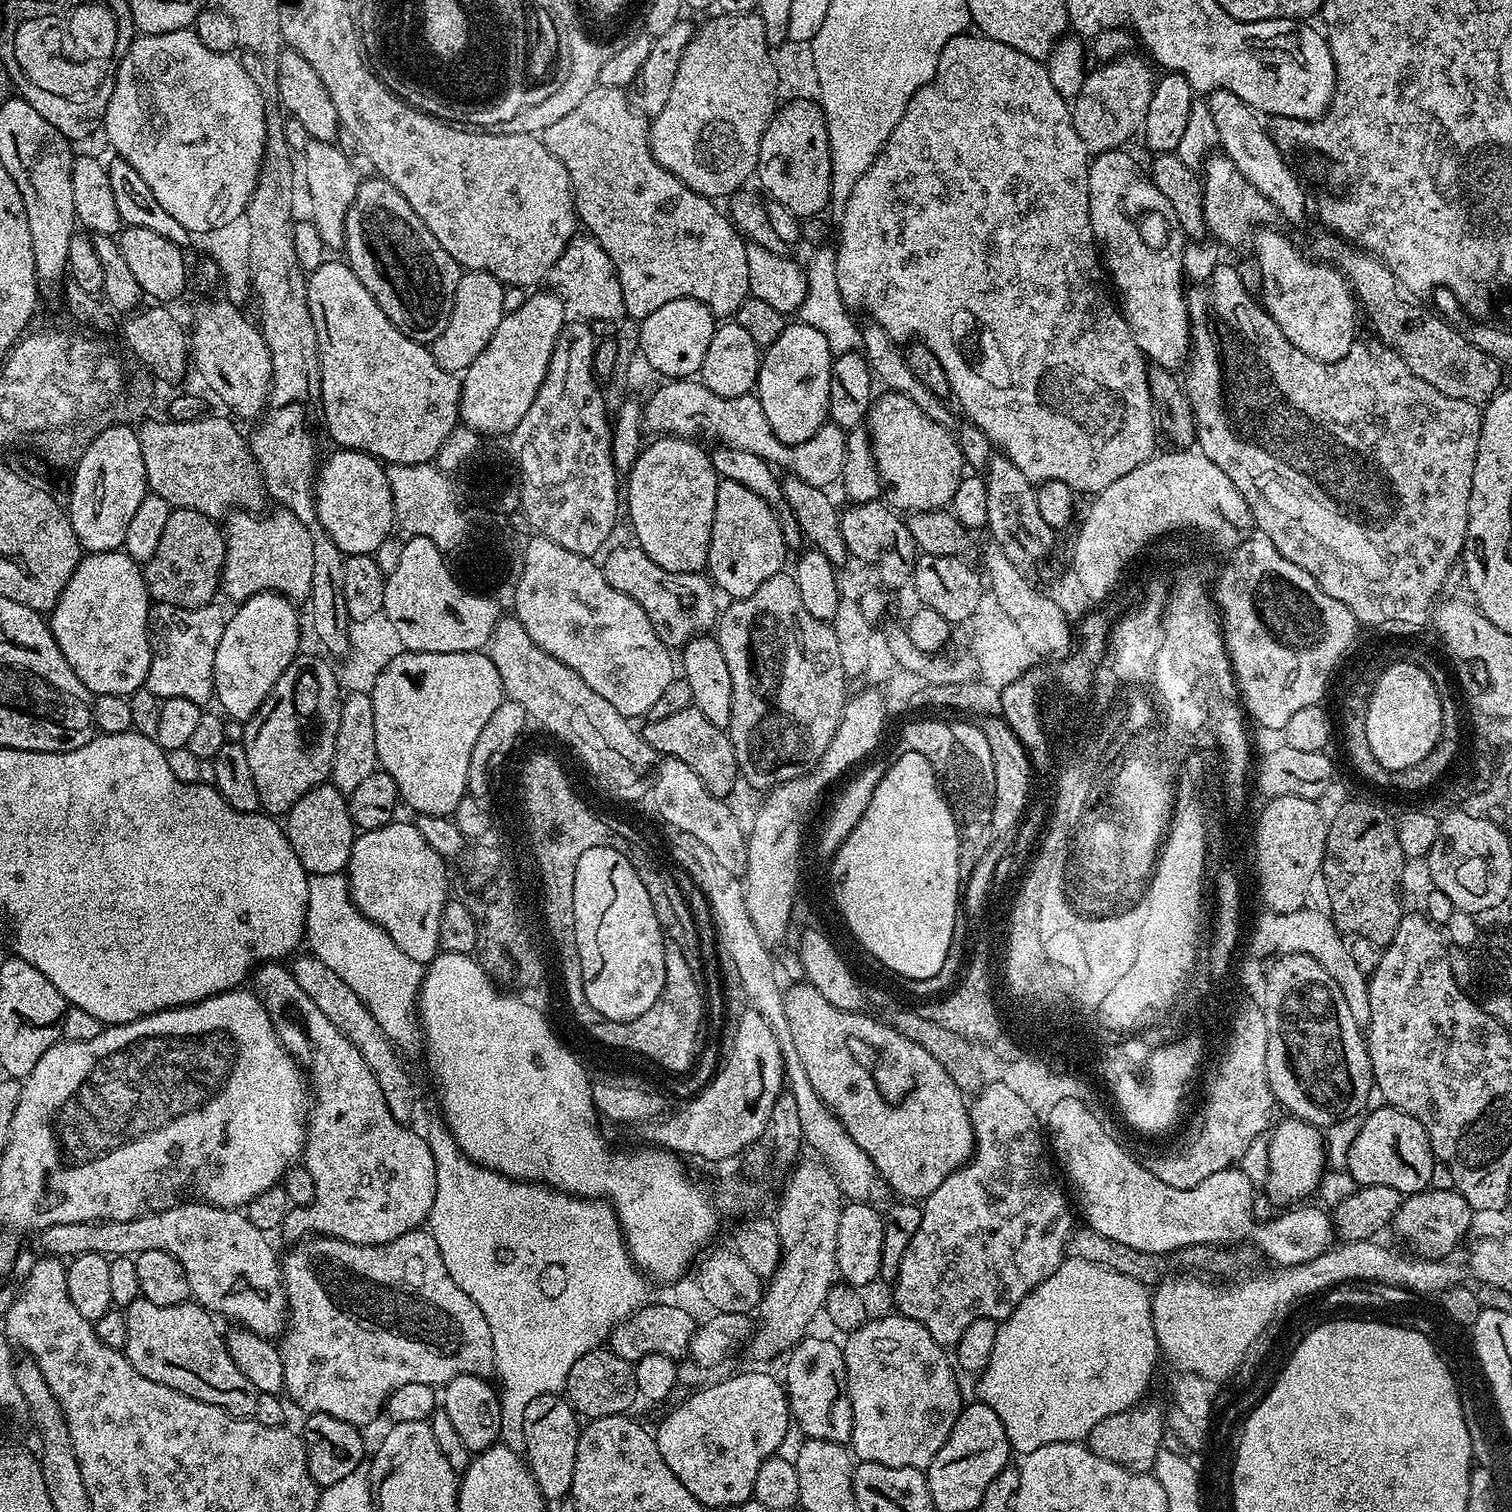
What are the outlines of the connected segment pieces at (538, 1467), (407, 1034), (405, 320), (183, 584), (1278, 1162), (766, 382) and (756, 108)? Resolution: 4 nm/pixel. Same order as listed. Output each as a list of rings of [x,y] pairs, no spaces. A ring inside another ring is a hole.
[[[555,1392],[538,1394],[538,1398],[534,1398],[530,1406],[526,1406],[526,1418],[522,1418],[524,1431],[522,1452],[538,1490],[548,1502],[563,1500],[570,1490],[570,1482],[574,1482],[574,1458],[578,1458],[581,1427],[576,1409],[563,1395]]]
[[[309,875],[304,930],[307,951],[326,962],[326,966],[330,966],[330,970],[334,970],[334,974],[338,974],[338,978],[342,978],[346,986],[350,986],[350,990],[354,990],[354,994],[362,998],[362,1002],[374,1014],[378,1026],[382,1026],[389,1040],[398,1045],[399,1051],[405,1057],[414,1055],[419,1048],[421,1051],[425,1047],[425,1042],[424,1030],[420,1026],[418,1001],[420,987],[424,981],[425,965],[414,962],[414,958],[410,958],[403,950],[398,950],[394,938],[390,938],[390,934],[382,930],[382,926],[378,926],[357,910],[356,904],[352,901],[352,893],[348,890],[347,875]]]
[[[361,179],[358,194],[354,194],[354,202],[346,214],[343,251],[348,252],[346,263],[354,270],[358,282],[370,290],[382,314],[406,338],[430,346],[446,330],[462,269],[438,246],[438,238],[426,230],[426,222],[410,210],[410,202],[390,182]]]
[[[174,508],[170,518],[166,518],[166,527],[162,530],[162,539],[158,542],[158,550],[154,558],[143,565],[144,581],[148,587],[149,597],[155,603],[182,606],[183,608],[204,608],[217,599],[220,588],[220,571],[224,569],[226,558],[226,542],[221,525],[215,519],[198,510]]]
[[[1284,1118],[1271,1129],[1268,1141],[1268,1177],[1262,1191],[1280,1206],[1292,1206],[1304,1202],[1308,1195],[1320,1187],[1321,1177],[1326,1172],[1324,1159],[1324,1132],[1313,1124],[1295,1118]]]
[[[801,322],[789,323],[776,341],[763,349],[754,394],[762,402],[770,430],[782,443],[806,442],[828,420],[833,359],[822,332]]]
[[[747,12],[746,14],[742,14],[741,16],[729,16],[727,14],[716,14],[716,17],[713,20],[708,20],[704,25],[697,27],[692,34],[692,40],[686,46],[686,50],[682,54],[682,62],[678,62],[678,74],[674,74],[674,86],[670,90],[670,99],[666,102],[666,106],[662,106],[662,110],[654,117],[651,117],[650,127],[648,130],[648,145],[650,146],[650,150],[654,154],[654,158],[657,162],[664,167],[666,170],[670,170],[670,174],[674,174],[677,178],[684,183],[686,186],[690,186],[690,190],[694,190],[698,194],[702,194],[703,196],[708,197],[709,200],[716,202],[719,201],[719,196],[724,196],[723,198],[731,197],[733,192],[741,191],[745,187],[744,184],[748,179],[753,179],[756,176],[756,163],[758,162],[758,150],[762,146],[762,134],[766,134],[766,126],[772,120],[772,115],[776,112],[778,107],[778,81],[776,78],[776,67],[774,66],[774,62],[772,61],[773,53],[770,51],[768,47],[768,43],[766,42],[766,30],[762,26],[762,18],[758,14],[753,14]]]

